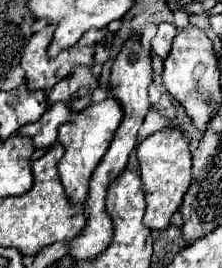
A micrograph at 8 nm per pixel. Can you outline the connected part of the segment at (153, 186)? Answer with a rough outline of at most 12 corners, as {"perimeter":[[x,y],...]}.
{"perimeter":[[162,128],[138,144],[144,224],[164,230],[192,180],[188,140]]}

